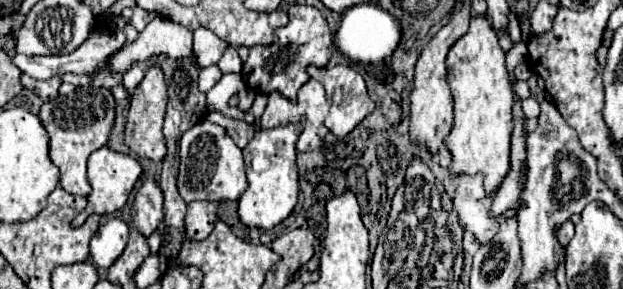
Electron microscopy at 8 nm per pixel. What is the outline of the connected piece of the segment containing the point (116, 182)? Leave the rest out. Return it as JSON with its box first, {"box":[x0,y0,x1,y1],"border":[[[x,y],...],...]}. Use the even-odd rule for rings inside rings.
{"box":[74,147,142,225],"border":[[[102,147],[102,149],[94,151],[88,159],[88,179],[92,185],[92,193],[88,195],[88,207],[74,219],[74,225],[82,225],[92,213],[112,215],[112,213],[120,211],[126,205],[128,195],[132,193],[140,175],[142,175],[142,165],[134,157],[118,153],[110,147]]]}

